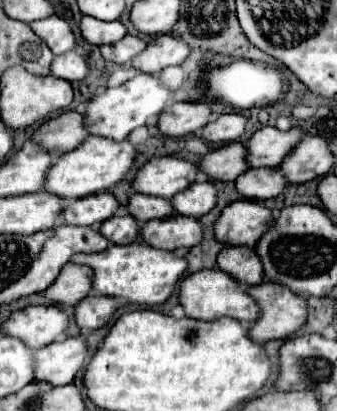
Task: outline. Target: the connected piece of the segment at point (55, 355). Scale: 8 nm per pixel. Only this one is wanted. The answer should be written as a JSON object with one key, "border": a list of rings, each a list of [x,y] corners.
{"border":[[[69,337],[49,343],[33,353],[33,379],[55,385],[67,385],[83,369],[87,345],[81,337]]]}

